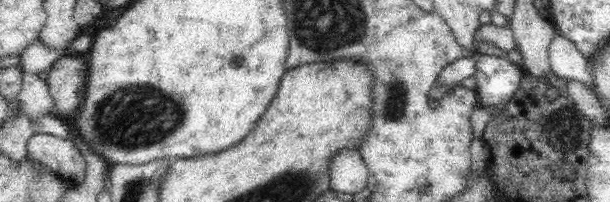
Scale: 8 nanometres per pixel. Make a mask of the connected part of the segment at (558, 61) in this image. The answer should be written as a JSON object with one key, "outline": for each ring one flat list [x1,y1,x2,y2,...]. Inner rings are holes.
{"outline":[[557,34,549,46,549,63,551,70,561,81,576,80,594,90,594,75,590,73,588,59,568,38]]}

